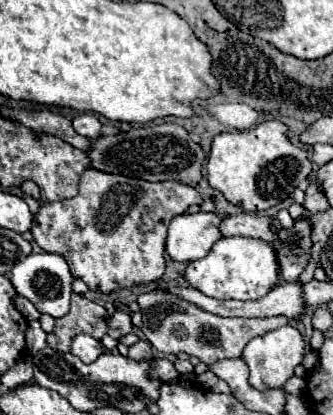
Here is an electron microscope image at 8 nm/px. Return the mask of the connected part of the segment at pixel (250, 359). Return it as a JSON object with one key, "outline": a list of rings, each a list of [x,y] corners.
{"outline":[[[285,325],[263,337],[251,339],[245,345],[241,359],[249,367],[251,387],[255,387],[257,391],[265,391],[265,389],[281,389],[285,385],[285,381],[289,377],[293,377],[293,369],[303,361],[303,355],[305,355],[305,341],[303,341],[301,333],[295,327]]]}

